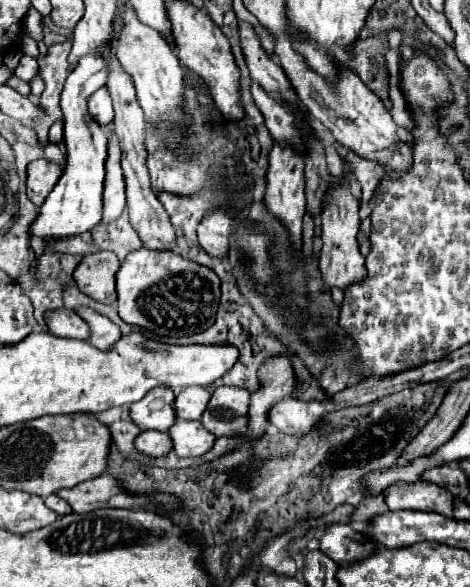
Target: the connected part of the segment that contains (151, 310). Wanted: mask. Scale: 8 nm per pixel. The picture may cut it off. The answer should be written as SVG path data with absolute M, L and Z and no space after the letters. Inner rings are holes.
M140 248L126 256L116 274L118 314L126 324L146 328L160 336L190 336L206 330L218 310L220 280L214 270L182 258L176 252Z

